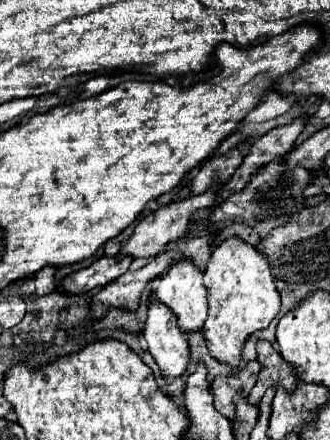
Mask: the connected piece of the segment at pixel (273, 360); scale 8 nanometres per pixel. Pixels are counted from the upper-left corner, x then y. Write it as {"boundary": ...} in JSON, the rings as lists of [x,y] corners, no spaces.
{"boundary":[[[257,341],[257,359],[263,367],[261,367],[261,373],[257,377],[255,387],[249,393],[251,403],[257,405],[269,385],[281,385],[287,391],[295,389],[295,379],[297,379],[295,369],[291,367],[291,363],[287,363],[279,355],[279,351],[273,347],[273,343]]]}

